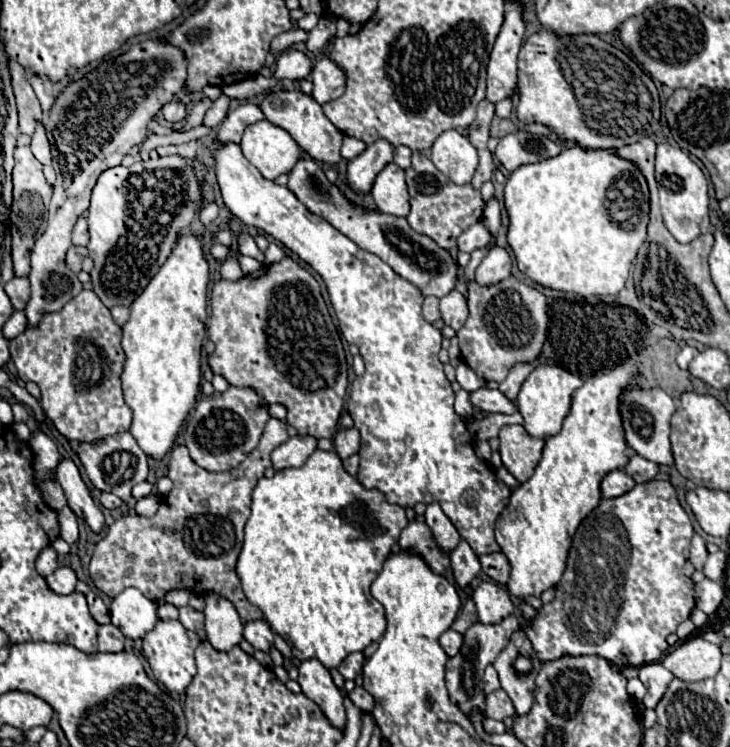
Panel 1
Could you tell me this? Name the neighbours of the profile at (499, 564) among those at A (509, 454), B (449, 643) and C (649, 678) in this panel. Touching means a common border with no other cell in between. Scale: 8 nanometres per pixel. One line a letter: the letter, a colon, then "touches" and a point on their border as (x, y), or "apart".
A: apart
B: apart
C: apart

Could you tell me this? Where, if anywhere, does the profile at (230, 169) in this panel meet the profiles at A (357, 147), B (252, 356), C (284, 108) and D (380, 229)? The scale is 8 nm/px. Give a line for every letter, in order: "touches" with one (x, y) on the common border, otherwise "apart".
A: apart
B: touches (347, 396)
C: apart
D: touches (355, 242)

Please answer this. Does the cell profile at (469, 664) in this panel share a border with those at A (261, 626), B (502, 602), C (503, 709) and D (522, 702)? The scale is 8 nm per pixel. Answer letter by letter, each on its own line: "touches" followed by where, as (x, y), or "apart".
A: apart
B: touches (496, 622)
C: touches (484, 702)
D: touches (499, 653)

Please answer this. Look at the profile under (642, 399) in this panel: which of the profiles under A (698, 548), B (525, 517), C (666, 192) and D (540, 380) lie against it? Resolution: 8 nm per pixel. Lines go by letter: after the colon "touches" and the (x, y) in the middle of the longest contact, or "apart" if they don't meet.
A: apart
B: touches (621, 417)
C: apart
D: apart

